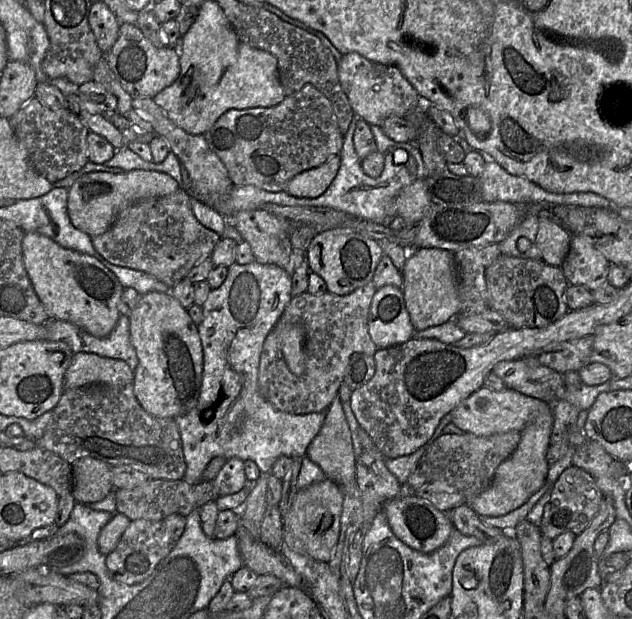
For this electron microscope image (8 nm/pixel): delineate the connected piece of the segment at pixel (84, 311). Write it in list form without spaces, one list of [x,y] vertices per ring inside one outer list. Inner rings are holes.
[[[36,232],[25,233],[22,258],[33,288],[49,318],[73,323],[95,337],[106,337],[115,327],[123,286],[95,257],[60,246]]]

